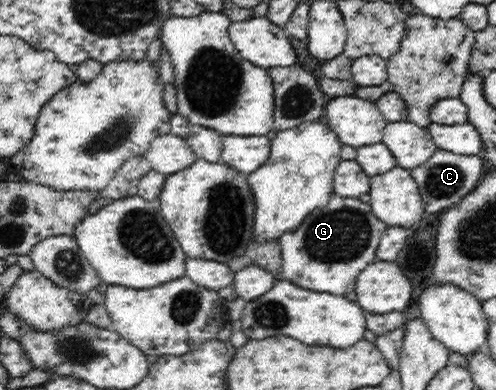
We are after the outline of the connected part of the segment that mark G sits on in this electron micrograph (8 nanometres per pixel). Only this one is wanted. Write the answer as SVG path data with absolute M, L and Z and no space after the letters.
M333 194L330 201L323 208L316 208L297 230L279 236L282 254L280 279L288 280L300 288L311 291L344 296L355 290L360 272L377 260L376 252L378 252L380 239L386 227L387 225L374 215L369 203L361 202L359 198L345 198Z

